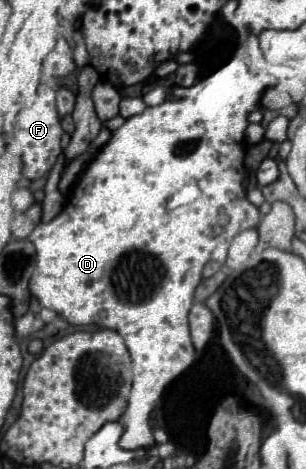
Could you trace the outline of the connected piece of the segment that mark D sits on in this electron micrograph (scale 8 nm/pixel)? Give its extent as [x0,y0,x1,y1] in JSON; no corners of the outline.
[29,58,277,450]

